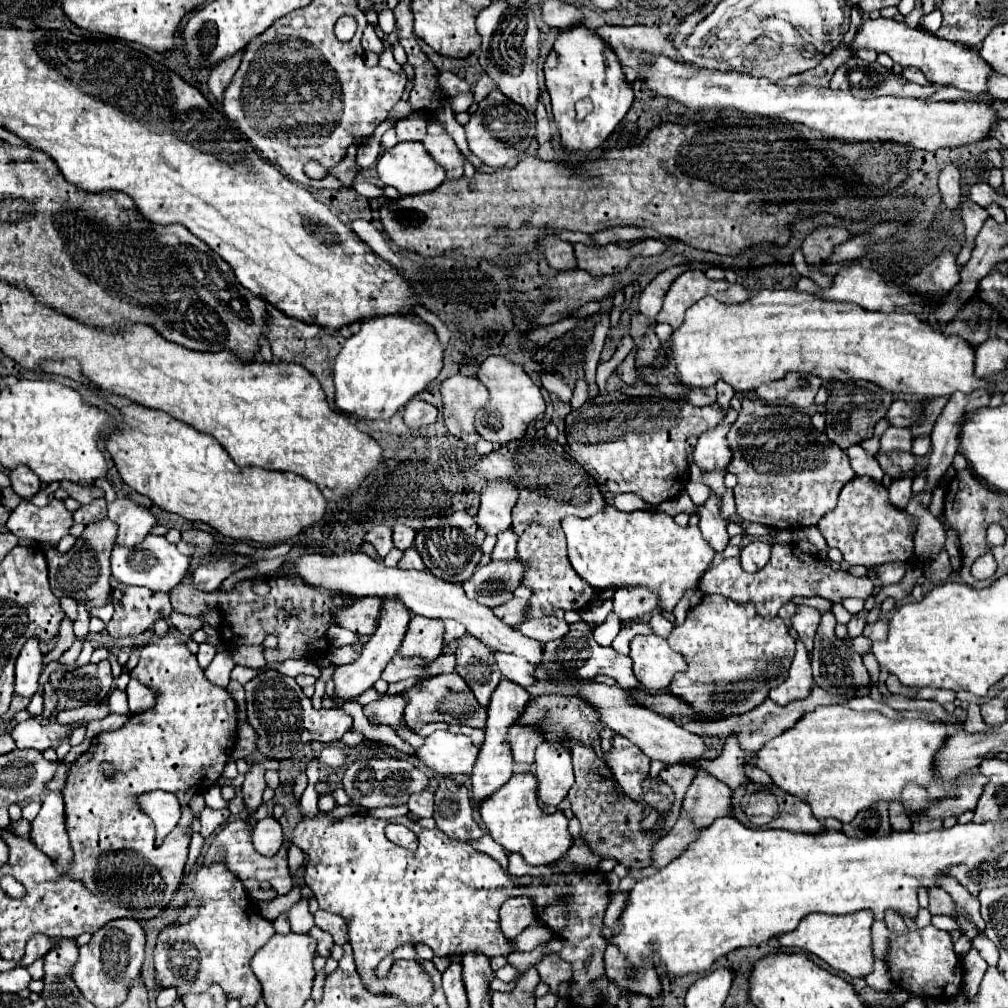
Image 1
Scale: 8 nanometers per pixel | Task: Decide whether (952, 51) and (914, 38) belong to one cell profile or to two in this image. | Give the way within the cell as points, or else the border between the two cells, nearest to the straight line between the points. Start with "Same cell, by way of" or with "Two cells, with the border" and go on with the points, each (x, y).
Same cell, by way of (933, 45)

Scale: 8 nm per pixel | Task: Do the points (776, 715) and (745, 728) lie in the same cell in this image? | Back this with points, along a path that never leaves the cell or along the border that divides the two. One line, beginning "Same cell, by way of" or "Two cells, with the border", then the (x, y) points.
Same cell, by way of (762, 727)

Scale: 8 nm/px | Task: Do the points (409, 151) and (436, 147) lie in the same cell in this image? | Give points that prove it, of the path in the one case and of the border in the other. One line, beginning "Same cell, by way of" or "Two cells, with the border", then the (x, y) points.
Two cells, with the border (422, 142), (424, 148), (426, 149), (426, 152), (428, 152), (428, 154), (431, 156), (431, 159), (434, 159), (445, 170), (445, 180)

